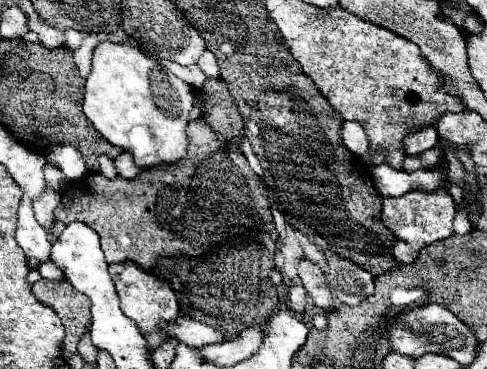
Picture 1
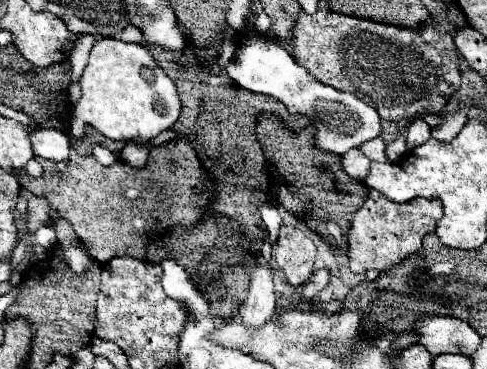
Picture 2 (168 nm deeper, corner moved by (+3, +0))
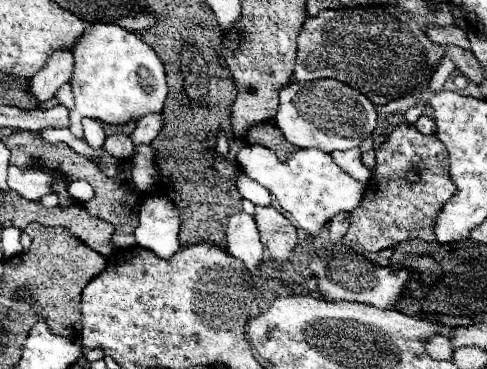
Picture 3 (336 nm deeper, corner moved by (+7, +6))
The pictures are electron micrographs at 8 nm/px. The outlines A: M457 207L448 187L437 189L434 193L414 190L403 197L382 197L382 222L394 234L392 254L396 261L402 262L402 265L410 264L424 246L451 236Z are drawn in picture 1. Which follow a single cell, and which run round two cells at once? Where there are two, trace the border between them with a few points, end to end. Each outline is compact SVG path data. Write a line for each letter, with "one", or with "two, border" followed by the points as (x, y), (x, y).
A: one

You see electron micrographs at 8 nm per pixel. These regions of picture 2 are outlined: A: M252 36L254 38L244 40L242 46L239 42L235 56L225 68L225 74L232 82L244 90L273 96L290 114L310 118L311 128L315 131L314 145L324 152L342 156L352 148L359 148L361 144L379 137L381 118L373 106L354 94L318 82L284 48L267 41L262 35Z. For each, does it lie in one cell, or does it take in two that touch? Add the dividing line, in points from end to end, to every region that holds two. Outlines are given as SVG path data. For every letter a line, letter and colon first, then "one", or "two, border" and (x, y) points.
A: one

